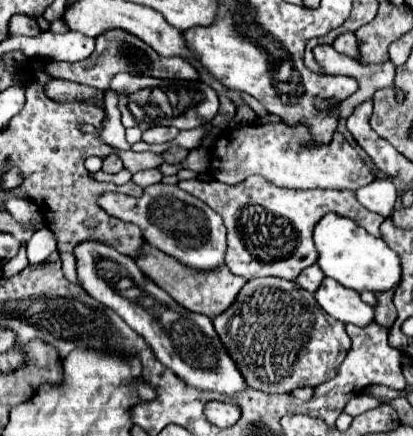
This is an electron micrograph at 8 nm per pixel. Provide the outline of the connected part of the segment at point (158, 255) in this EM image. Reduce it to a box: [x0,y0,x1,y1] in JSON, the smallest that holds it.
[136,243,248,319]

